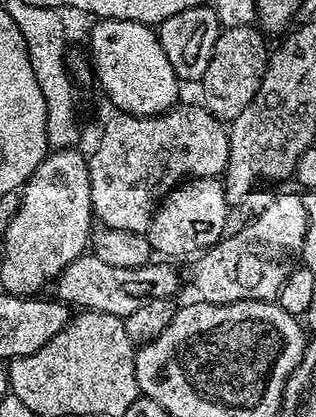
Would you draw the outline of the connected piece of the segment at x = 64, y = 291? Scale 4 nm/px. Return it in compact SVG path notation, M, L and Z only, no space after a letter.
M85 255L74 259L70 267L66 267L54 282L55 300L63 301L69 307L80 311L93 309L106 315L128 317L142 303L150 299L163 297L175 298L180 289L180 277L176 274L175 264L149 263L142 267L113 267L111 263L102 263L102 259Z

